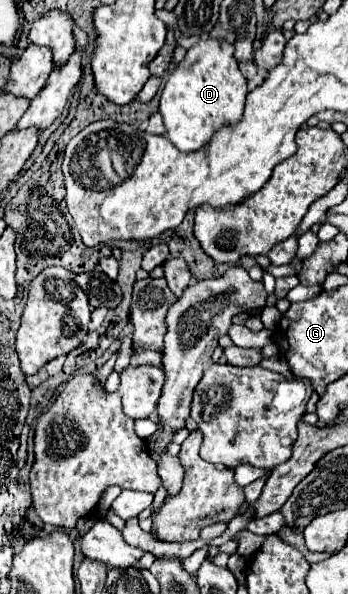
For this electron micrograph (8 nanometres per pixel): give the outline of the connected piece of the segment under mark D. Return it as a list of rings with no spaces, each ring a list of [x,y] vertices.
[[[207,37],[195,43],[171,71],[161,91],[159,113],[165,121],[165,135],[179,151],[191,153],[201,149],[221,125],[241,119],[249,89],[233,53],[235,49],[227,41]]]

